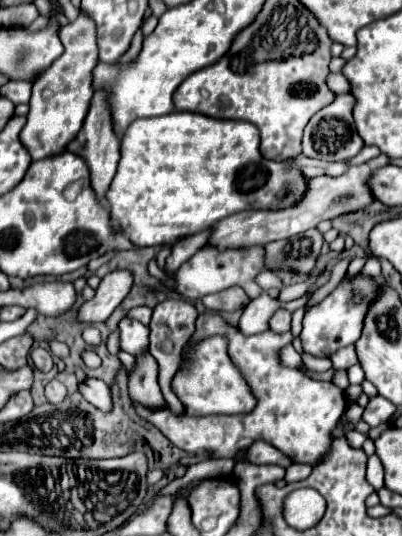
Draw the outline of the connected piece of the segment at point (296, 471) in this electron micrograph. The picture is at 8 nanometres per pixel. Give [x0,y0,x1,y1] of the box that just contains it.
[285,464,313,482]

